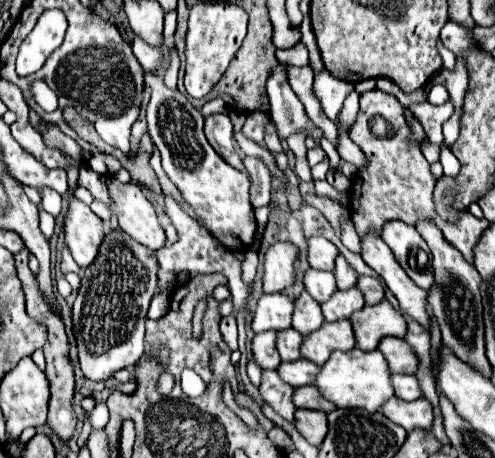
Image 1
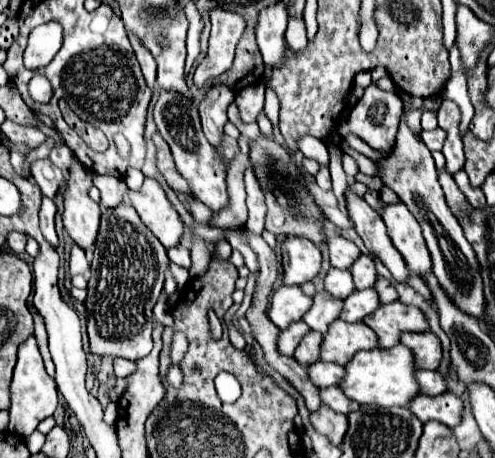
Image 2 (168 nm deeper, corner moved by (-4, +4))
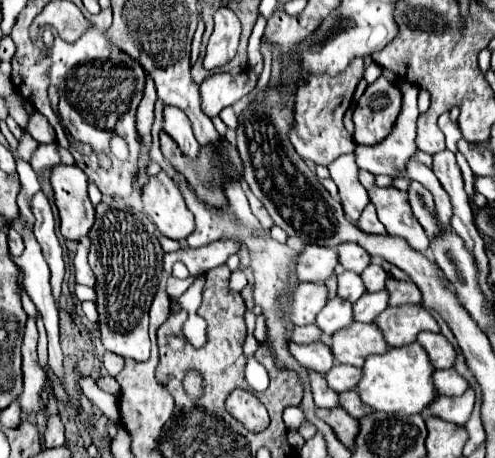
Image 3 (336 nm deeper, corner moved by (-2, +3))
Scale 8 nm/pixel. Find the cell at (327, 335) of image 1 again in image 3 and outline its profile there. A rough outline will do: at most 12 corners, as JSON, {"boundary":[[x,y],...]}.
{"boundary":[[375,323],[333,333],[337,363],[361,367],[387,343]]}

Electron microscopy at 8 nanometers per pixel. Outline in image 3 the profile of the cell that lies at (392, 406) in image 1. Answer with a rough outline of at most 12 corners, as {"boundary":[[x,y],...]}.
{"boundary":[[475,393],[437,397],[427,413],[455,425],[465,425]]}

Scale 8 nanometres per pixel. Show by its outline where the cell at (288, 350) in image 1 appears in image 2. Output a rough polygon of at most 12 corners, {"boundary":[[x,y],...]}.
{"boundary":[[309,332],[293,358],[301,366],[319,362],[321,332]]}

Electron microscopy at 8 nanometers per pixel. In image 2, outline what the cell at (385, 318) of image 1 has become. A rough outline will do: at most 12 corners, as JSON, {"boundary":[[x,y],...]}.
{"boundary":[[383,304],[363,320],[379,348],[399,344],[403,332],[427,332],[417,306]]}

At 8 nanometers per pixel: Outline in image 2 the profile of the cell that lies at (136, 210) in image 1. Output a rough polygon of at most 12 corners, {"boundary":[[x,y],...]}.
{"boundary":[[157,180],[129,192],[141,220],[165,248],[185,226]]}

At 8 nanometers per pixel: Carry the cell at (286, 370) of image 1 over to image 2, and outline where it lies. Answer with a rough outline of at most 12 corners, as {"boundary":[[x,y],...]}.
{"boundary":[[315,362],[309,376],[319,388],[341,384],[345,368],[331,362]]}

